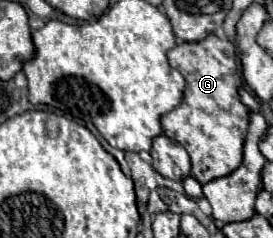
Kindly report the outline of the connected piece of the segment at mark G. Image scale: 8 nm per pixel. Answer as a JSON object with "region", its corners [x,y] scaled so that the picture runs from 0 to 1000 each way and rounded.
{"region":[[[791,147],[725,181],[659,181],[615,214],[615,256],[681,332],[667,433],[593,492],[601,567],[652,592],[703,668],[703,744],[740,777],[842,735],[886,685],[886,618],[908,550],[916,466],[879,424],[864,357],[879,349],[864,290],[857,189]]]}

